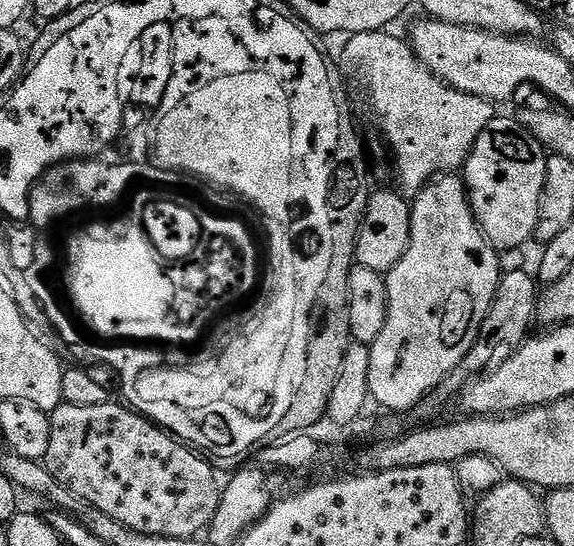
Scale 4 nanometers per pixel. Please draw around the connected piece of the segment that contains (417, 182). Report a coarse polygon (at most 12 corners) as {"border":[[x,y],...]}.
{"border":[[392,31],[344,61],[404,195],[459,170],[494,116]]}

